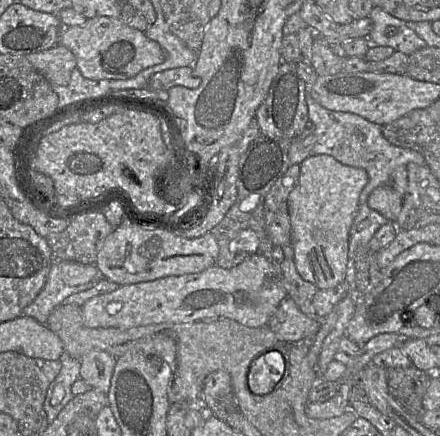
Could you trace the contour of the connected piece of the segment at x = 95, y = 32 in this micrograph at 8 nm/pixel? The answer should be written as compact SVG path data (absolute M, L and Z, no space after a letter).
M104 16L89 18L80 26L64 27L59 44L73 53L76 68L91 80L125 80L165 60L162 47L144 32Z

